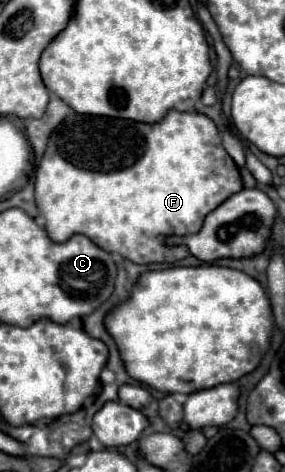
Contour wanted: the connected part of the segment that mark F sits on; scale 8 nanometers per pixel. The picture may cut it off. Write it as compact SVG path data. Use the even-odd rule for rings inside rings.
M167 111L167 115L159 121L159 123L153 123L153 125L147 125L147 123L137 123L137 121L129 121L129 119L111 119L111 117L95 117L95 115L79 115L79 113L71 113L69 117L65 117L57 129L51 133L49 137L49 143L47 143L47 149L45 149L45 155L37 167L37 173L35 173L35 203L37 203L37 209L39 213L43 215L45 219L45 229L47 229L47 235L55 241L55 243L63 243L67 241L71 235L87 235L97 247L101 247L103 251L107 253L119 253L123 255L125 259L133 261L133 263L175 263L183 257L189 255L189 249L185 245L175 245L175 247L165 247L165 237L167 235L177 235L177 237L183 237L183 235L193 235L197 233L201 227L203 227L203 219L217 207L221 205L225 199L229 199L229 195L237 193L243 189L243 183L241 183L241 175L239 175L239 169L237 165L233 163L233 159L227 155L227 151L223 149L221 145L221 135L215 127L215 123L207 117L207 115L201 115L201 113L181 113L181 111ZM215 169L223 169L223 175L215 181L209 181L209 177L215 173Z

